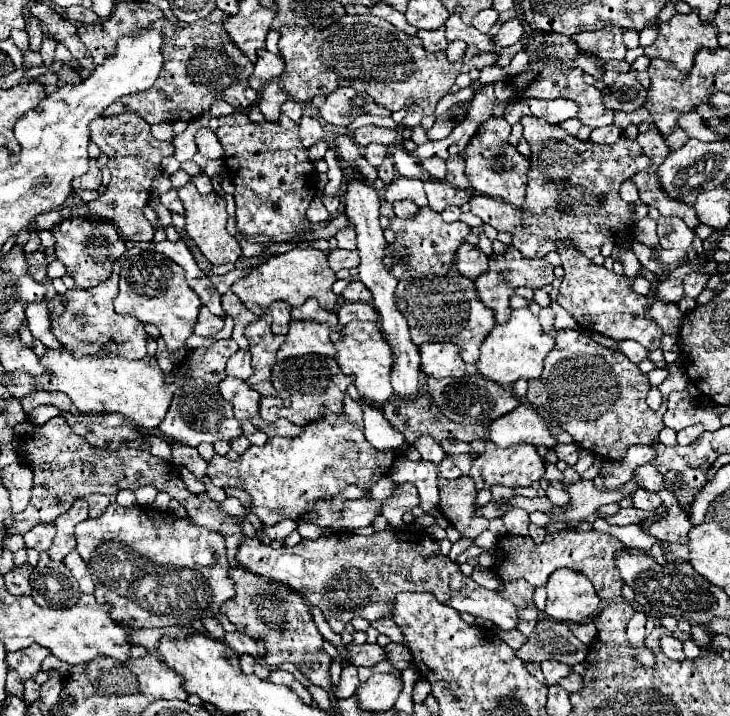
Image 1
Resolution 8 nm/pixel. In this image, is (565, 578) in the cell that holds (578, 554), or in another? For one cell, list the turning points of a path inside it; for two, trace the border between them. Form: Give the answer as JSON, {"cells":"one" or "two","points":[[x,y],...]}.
{"cells":"two","points":[[546,586],[549,577],[557,569],[573,569],[573,571],[582,573],[591,581],[597,595],[604,604]]}

